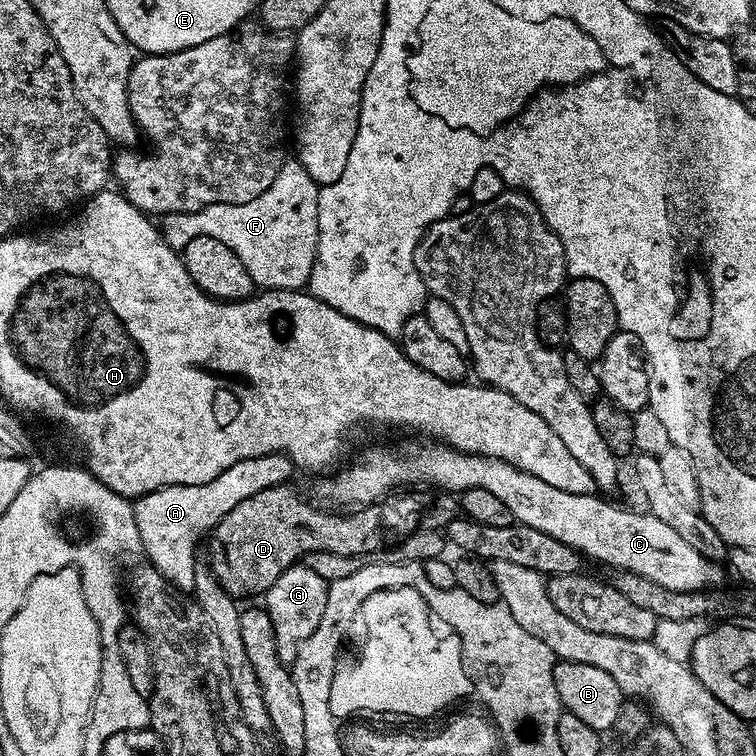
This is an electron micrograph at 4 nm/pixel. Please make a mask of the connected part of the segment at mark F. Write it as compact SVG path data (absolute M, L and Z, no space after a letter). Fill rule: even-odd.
M288 158L270 186L250 202L212 203L198 211L171 212L161 217L158 227L176 251L196 236L210 236L236 252L257 287L301 291L307 287L317 256L319 193L320 186L300 161Z

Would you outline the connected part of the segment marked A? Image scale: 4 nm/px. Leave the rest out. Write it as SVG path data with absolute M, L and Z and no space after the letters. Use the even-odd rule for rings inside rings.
M275 452L272 455L252 456L236 462L229 470L218 474L208 483L159 488L139 497L133 503L133 512L141 549L147 554L145 557L177 591L193 593L194 570L198 563L196 548L200 536L202 538L207 535L222 517L246 498L253 497L264 489L287 483L295 470L295 464L287 455Z

